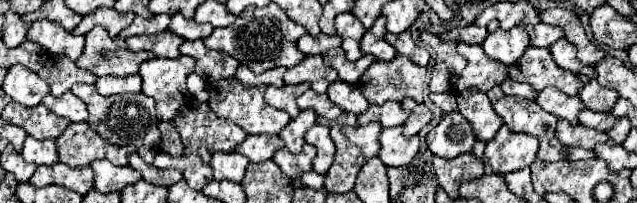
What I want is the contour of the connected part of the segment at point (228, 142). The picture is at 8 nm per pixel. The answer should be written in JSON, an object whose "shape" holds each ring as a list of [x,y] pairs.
{"shape":[[[190,100],[186,102],[174,116],[174,124],[176,130],[182,136],[182,144],[184,144],[184,154],[196,154],[202,158],[202,162],[208,162],[212,158],[212,154],[216,152],[234,152],[236,146],[246,140],[246,132],[236,126],[234,122],[228,122],[226,118],[216,116],[208,104],[198,102],[198,100]]]}

